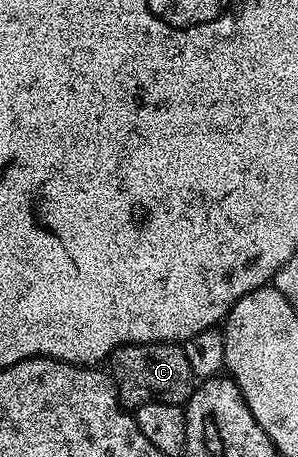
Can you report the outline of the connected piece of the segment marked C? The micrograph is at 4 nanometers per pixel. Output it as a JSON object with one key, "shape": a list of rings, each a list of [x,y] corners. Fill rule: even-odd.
{"shape":[[[146,342],[136,346],[118,346],[109,359],[109,373],[115,380],[120,402],[127,408],[150,402],[186,407],[197,385],[193,368],[189,368],[189,360],[185,360],[182,345],[173,342]]]}

